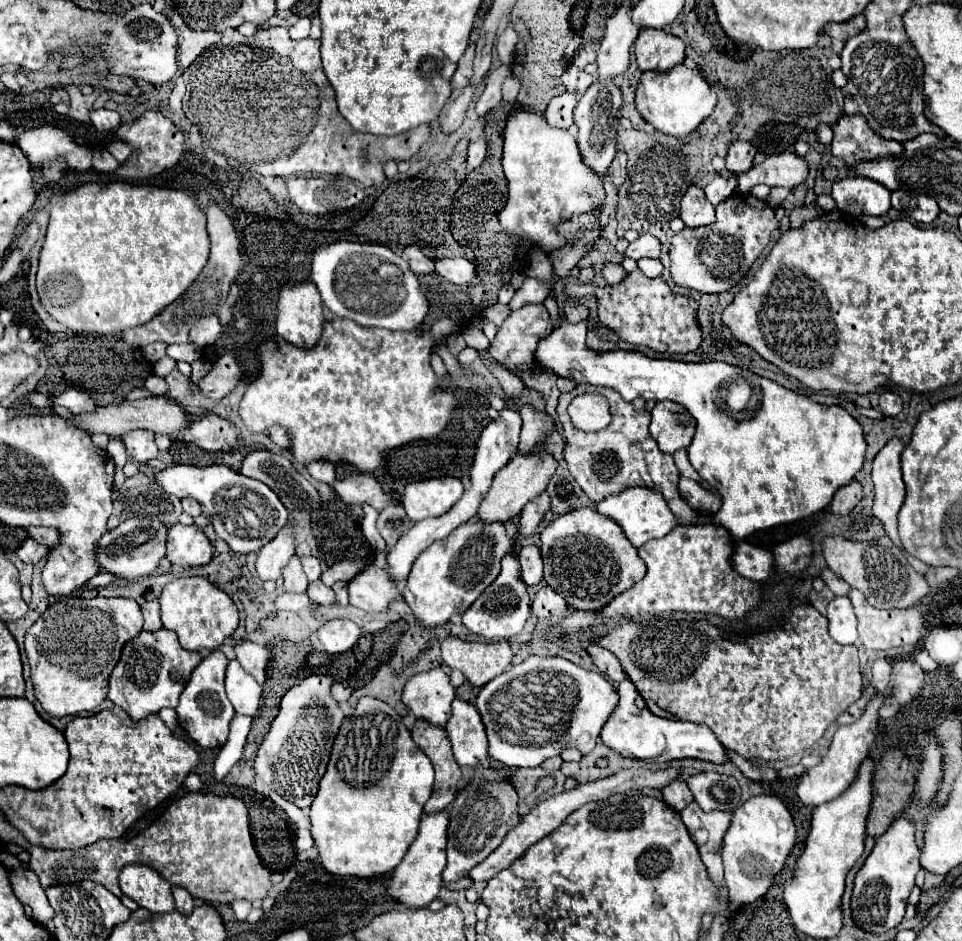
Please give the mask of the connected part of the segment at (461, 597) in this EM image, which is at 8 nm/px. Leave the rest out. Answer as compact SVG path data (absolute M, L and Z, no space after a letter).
M469 521L451 531L451 535L443 541L427 547L415 559L407 577L403 599L409 603L423 627L445 625L453 615L461 615L471 605L471 601L475 601L485 591L485 587L495 581L503 555L513 553L513 549L515 543L507 535L503 523Z

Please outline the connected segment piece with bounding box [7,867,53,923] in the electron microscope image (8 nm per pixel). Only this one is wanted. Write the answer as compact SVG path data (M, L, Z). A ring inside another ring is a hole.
M7 867L15 897L33 909L33 919L47 923L53 919L53 909L47 901L45 889L41 889L37 875L29 867Z

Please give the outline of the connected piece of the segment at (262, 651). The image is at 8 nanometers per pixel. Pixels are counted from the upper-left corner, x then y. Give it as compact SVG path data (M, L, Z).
M239 641L235 645L235 659L259 681L265 681L265 667L269 663L269 651L253 641Z

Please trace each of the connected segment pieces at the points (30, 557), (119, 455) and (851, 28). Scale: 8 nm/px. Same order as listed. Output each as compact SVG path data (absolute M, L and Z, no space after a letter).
M25 539L17 549L19 559L25 561L25 563L33 563L33 565L39 563L43 557L47 557L47 553L49 553L49 549L39 545L39 543L35 543L33 539Z
M113 437L113 439L109 439L109 445L107 445L107 453L111 455L111 459L115 461L115 467L119 467L119 469L123 469L123 465L125 465L125 447L123 447L123 441L121 441L121 437Z
M857 15L845 23L827 23L825 25L825 33L833 39L841 39L841 41L847 41L849 37L861 33L865 29L865 17L863 15Z

